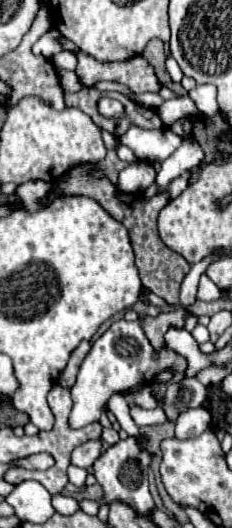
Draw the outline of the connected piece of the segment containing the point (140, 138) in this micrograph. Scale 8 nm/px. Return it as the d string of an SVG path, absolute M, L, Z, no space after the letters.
M130 127L120 137L121 143L129 147L141 161L164 161L178 149L182 139L174 135L168 127L147 131L140 127Z

